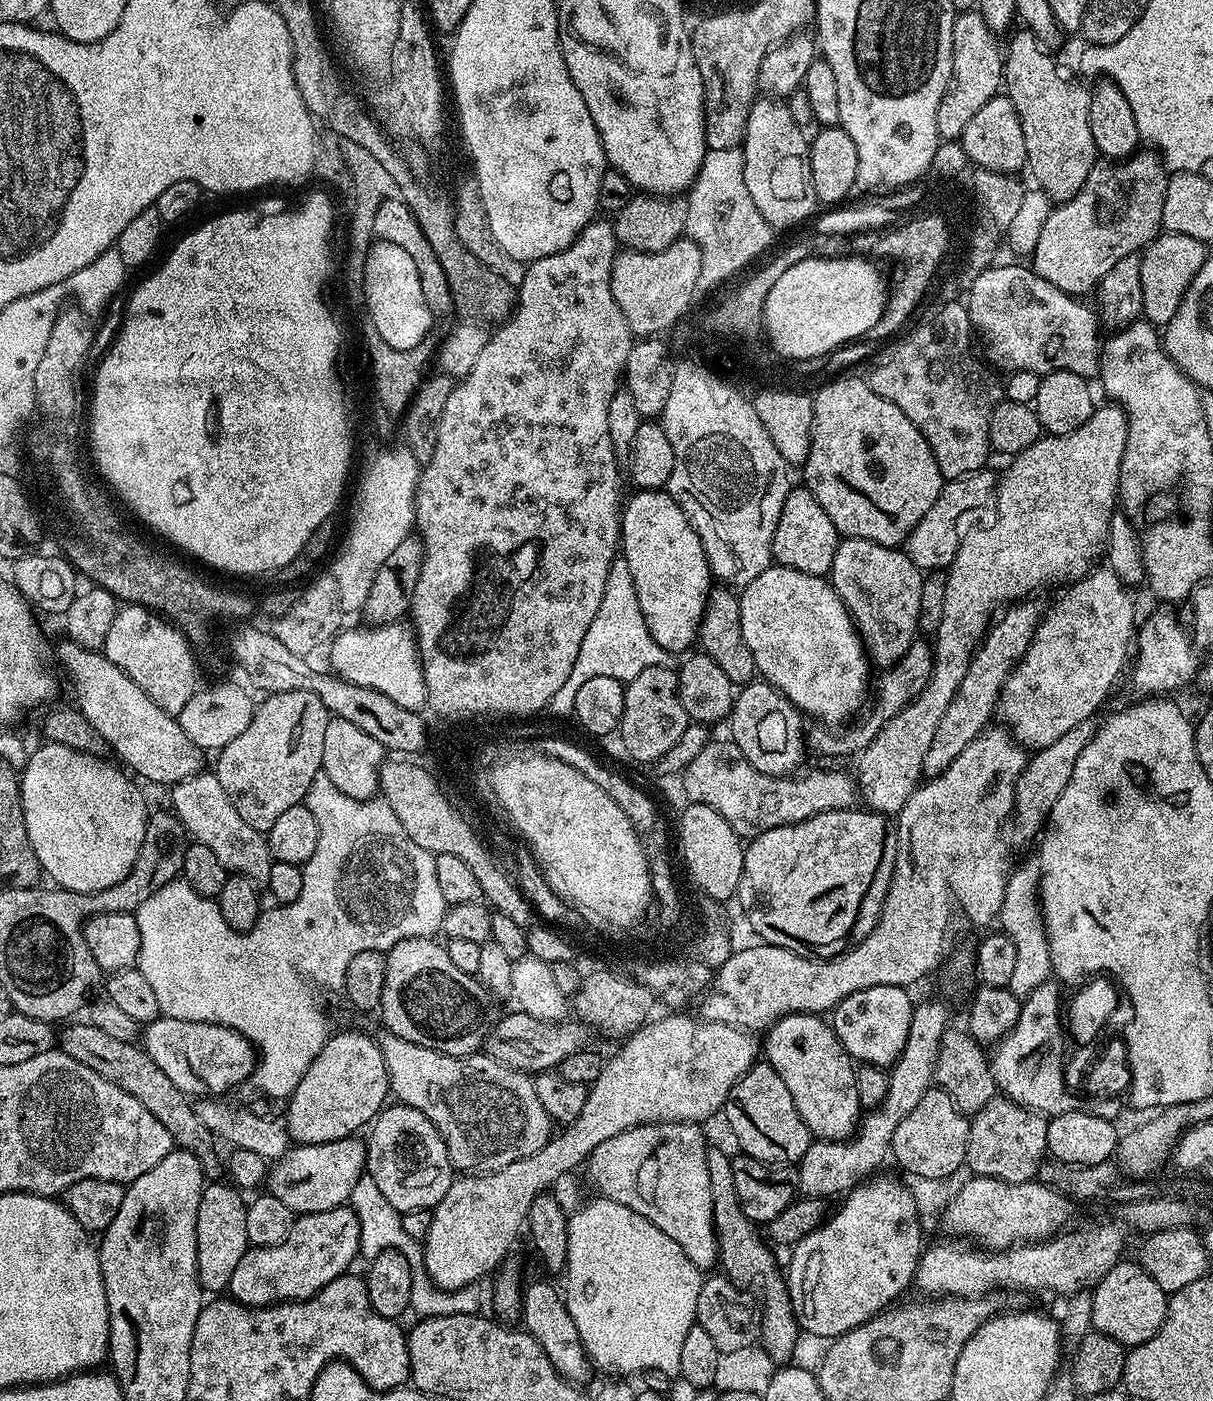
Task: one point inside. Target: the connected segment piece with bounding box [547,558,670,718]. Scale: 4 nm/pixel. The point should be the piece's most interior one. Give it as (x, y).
(619, 645)

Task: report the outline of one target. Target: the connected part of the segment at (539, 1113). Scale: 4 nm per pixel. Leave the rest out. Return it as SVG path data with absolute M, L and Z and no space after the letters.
M389 1031L383 1035L379 1037L378 1043L386 1062L391 1095L399 1103L408 1104L414 1110L422 1110L422 1114L434 1122L438 1134L446 1142L453 1169L464 1174L496 1172L499 1168L510 1166L510 1162L518 1162L518 1158L540 1152L542 1146L546 1146L552 1139L554 1121L546 1114L546 1110L542 1110L542 1102L538 1102L531 1075L506 1066L487 1054L451 1056L426 1046L418 1046L414 1042L406 1042L406 1038L398 1038Z

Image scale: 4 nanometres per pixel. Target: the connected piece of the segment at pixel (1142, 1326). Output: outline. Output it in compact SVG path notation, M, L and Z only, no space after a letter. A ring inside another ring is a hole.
M1121 1259L1091 1289L1093 1329L1114 1338L1125 1349L1137 1348L1158 1334L1162 1322L1168 1317L1169 1298L1169 1293L1164 1292L1150 1274L1146 1274L1139 1262L1128 1259Z

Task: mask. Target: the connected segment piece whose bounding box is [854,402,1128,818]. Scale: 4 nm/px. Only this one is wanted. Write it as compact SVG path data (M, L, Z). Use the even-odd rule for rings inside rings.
M1115 402L1105 405L1105 408L1097 407L1092 417L1078 426L1078 430L1070 430L1070 434L1061 436L1041 435L1026 450L1011 457L1009 464L1012 465L1005 470L1004 476L1002 472L994 493L996 521L989 528L972 532L969 536L967 533L961 539L954 562L946 570L946 603L942 605L942 622L938 622L938 630L931 641L930 678L922 694L915 696L901 712L887 720L870 746L862 749L855 761L854 779L858 796L861 801L865 800L863 803L871 811L885 818L895 817L902 806L906 806L906 798L914 794L924 776L922 758L926 758L930 750L930 741L938 731L938 722L942 722L946 706L950 706L958 686L962 686L962 678L966 678L972 656L980 647L997 613L1031 597L1036 594L1032 592L1047 584L1081 580L1105 559L1110 522L1118 508L1120 467L1128 437L1128 416L1123 408Z

